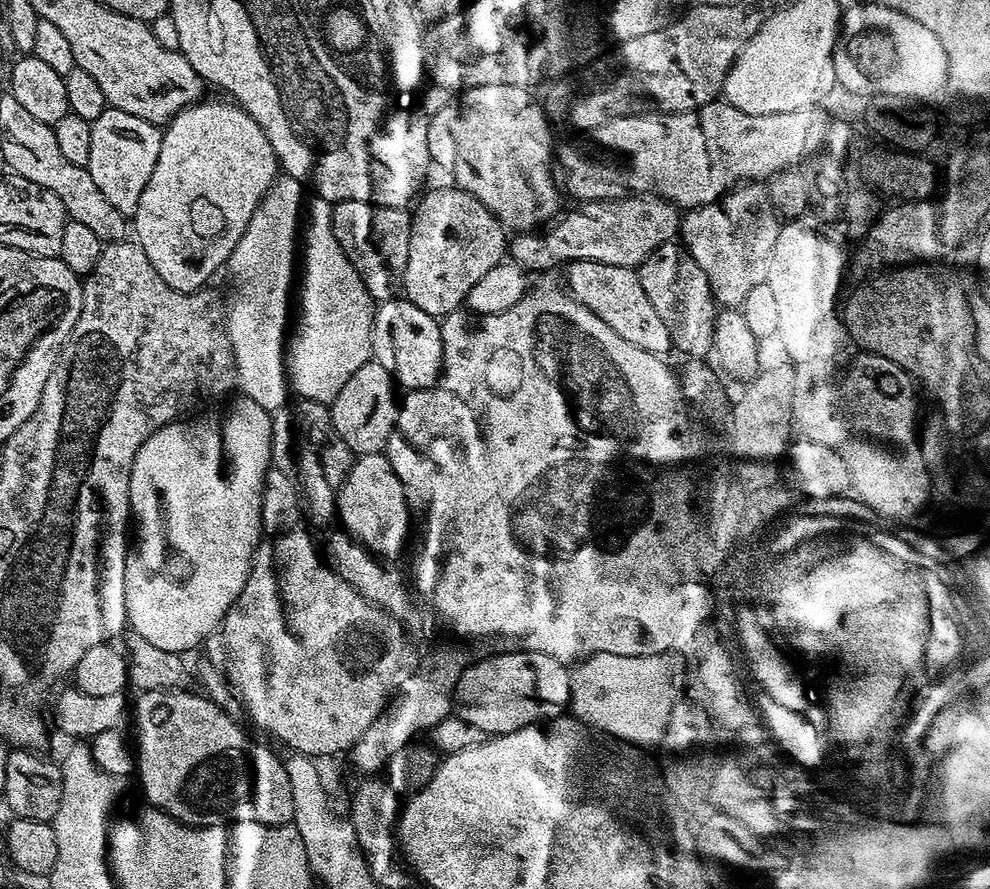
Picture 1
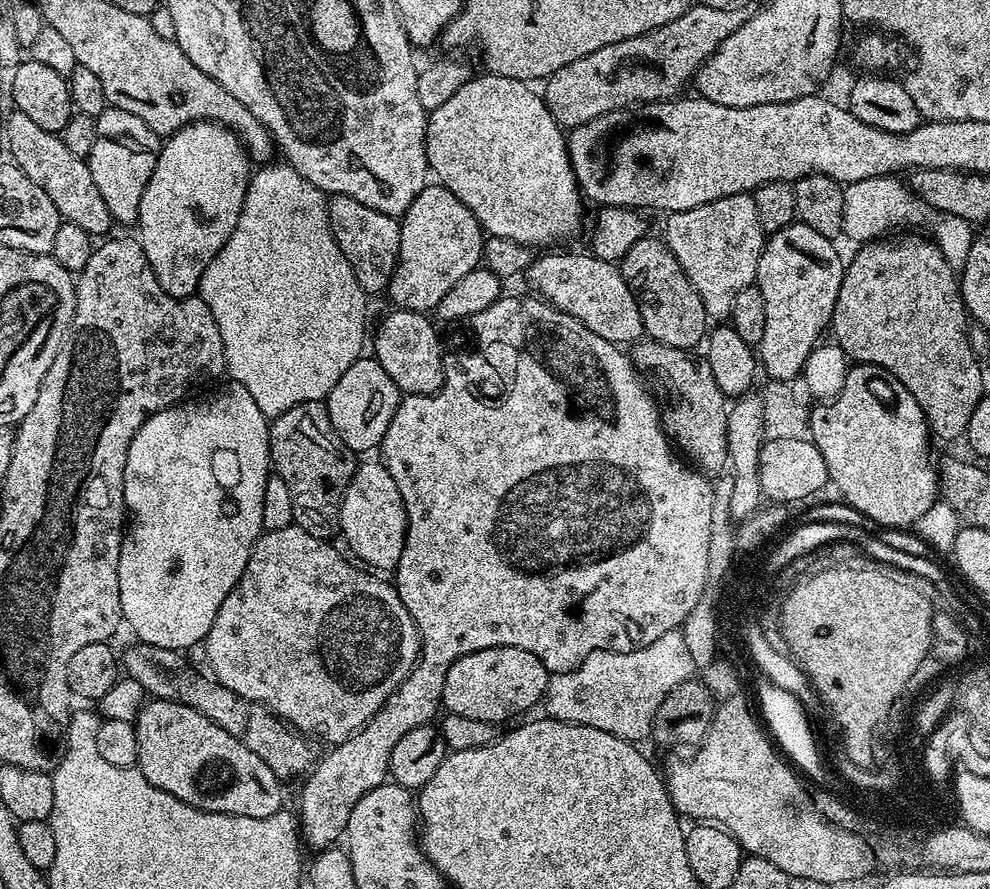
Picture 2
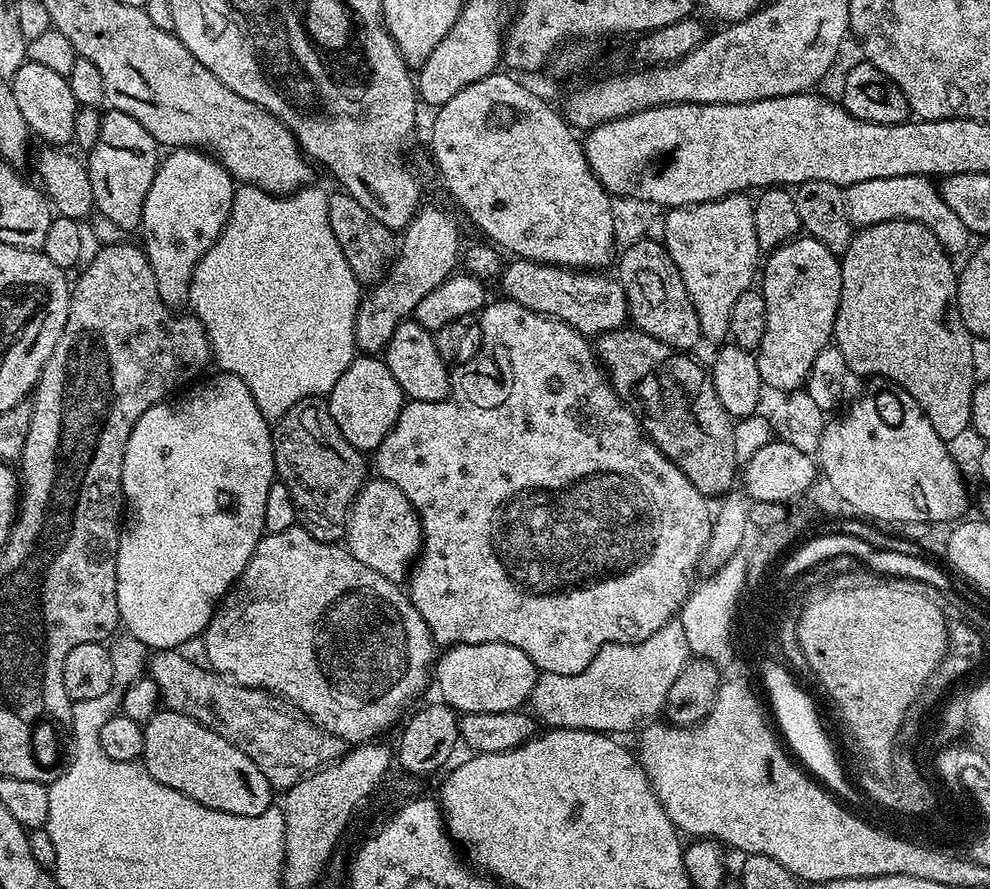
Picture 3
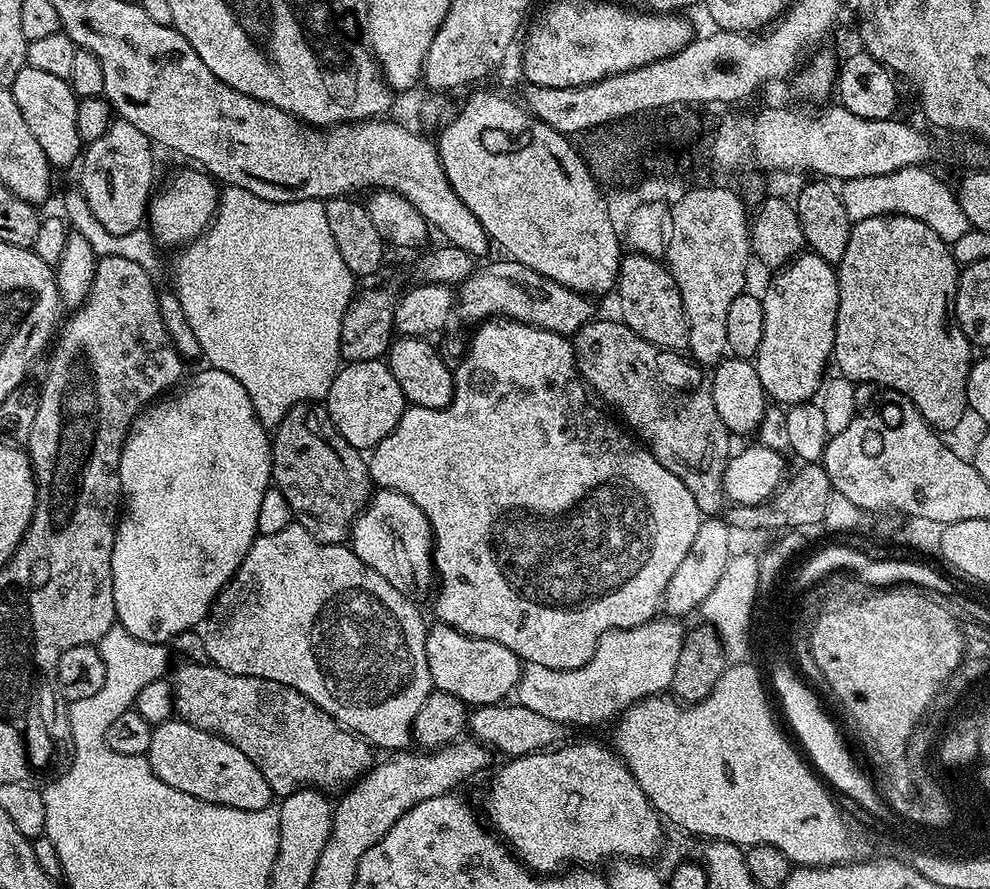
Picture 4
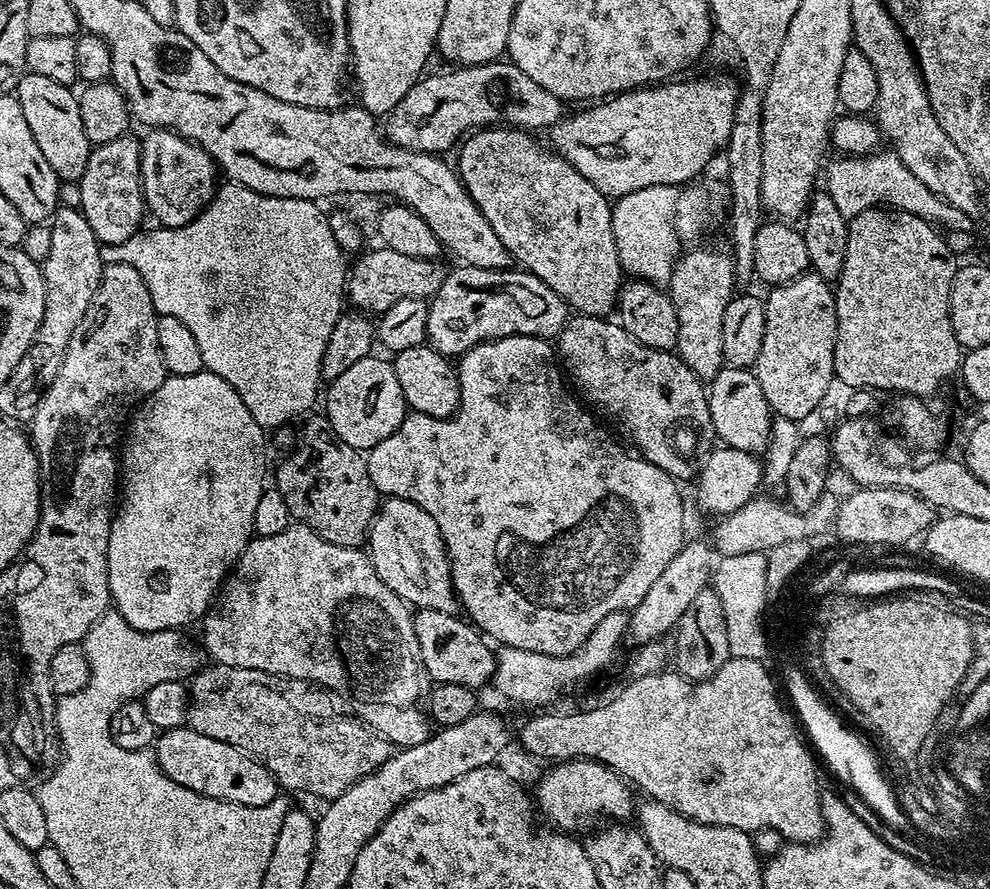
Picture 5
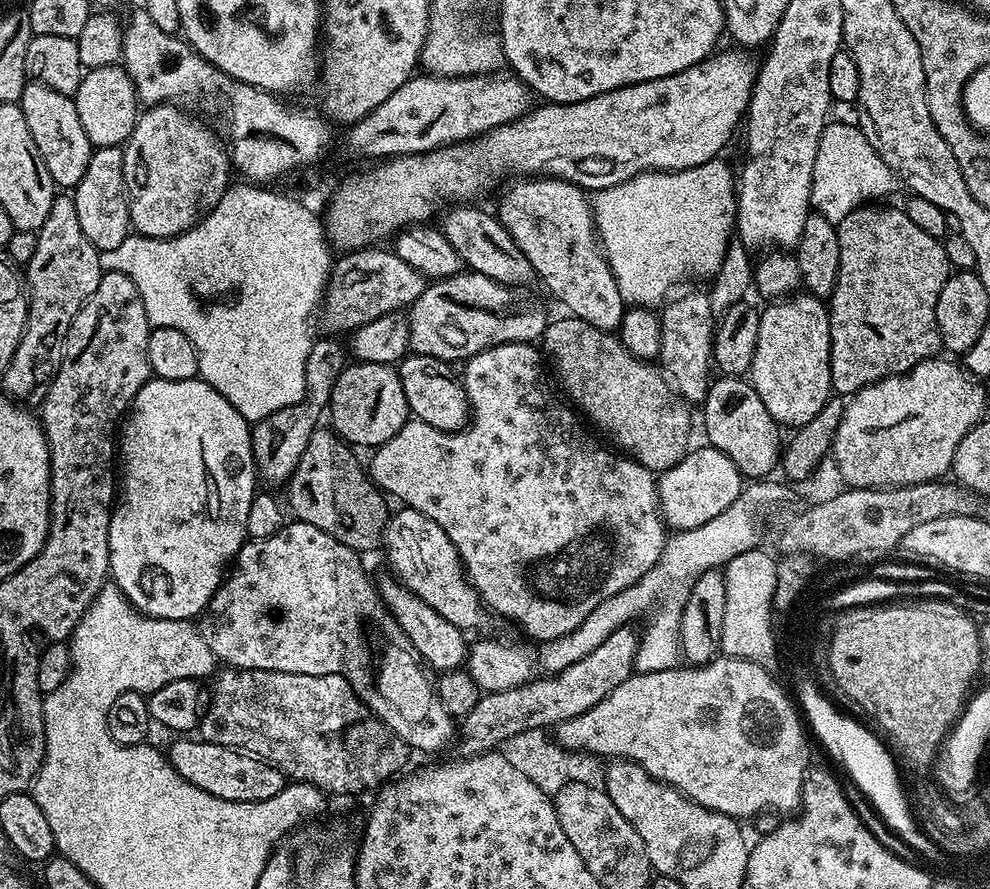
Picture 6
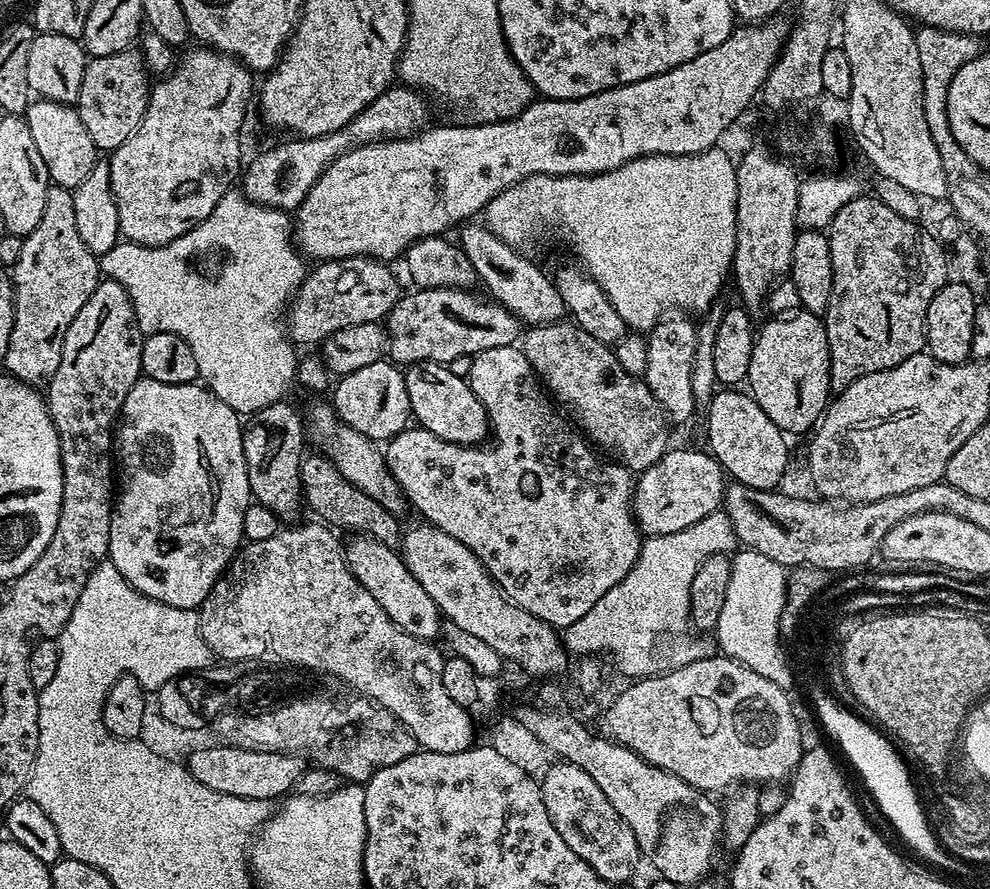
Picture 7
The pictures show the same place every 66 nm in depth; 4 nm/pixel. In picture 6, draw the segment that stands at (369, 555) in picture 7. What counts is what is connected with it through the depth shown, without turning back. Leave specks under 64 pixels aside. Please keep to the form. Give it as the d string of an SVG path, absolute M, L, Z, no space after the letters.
M385 574L378 580L378 587L382 602L388 607L388 615L394 621L395 627L429 669L436 668L437 673L449 672L451 668L461 667L465 663L470 644L469 641L464 641L465 633L458 626L446 622L446 618L442 618L438 610L430 610L430 606L426 606L422 598L415 596L391 574Z

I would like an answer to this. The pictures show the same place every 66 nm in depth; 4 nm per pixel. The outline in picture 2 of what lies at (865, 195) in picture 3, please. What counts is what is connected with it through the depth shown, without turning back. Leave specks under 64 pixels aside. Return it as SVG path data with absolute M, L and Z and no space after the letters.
M895 175L875 176L862 182L854 182L844 188L844 205L842 206L843 235L853 240L853 245L863 246L875 241L887 228L896 228L899 224L921 224L933 232L935 243L940 245L942 254L953 272L959 274L966 266L966 258L970 258L970 246L974 235L973 225L966 218L958 218L954 214L945 214L931 208L925 200L921 200L907 183L904 184Z

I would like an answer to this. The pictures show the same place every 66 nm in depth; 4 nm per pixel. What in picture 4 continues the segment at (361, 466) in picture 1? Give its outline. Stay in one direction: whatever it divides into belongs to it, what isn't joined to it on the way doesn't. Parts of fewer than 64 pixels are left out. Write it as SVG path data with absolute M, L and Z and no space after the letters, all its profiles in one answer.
M389 488L379 489L369 500L364 511L352 523L352 535L350 537L352 551L362 558L362 562L370 565L375 572L382 574L390 586L394 586L399 592L409 598L424 596L428 587L434 584L434 565L432 563L432 527L410 502L402 494L398 494Z

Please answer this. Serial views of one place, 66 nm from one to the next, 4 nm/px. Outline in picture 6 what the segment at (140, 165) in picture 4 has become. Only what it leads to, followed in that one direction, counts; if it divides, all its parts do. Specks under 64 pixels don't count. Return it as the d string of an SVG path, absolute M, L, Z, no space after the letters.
M123 147L98 148L93 151L86 166L86 174L82 174L82 182L78 182L72 201L78 210L78 222L82 225L82 234L90 238L97 252L102 253L114 250L114 246L122 246L132 228L128 194L124 186Z

